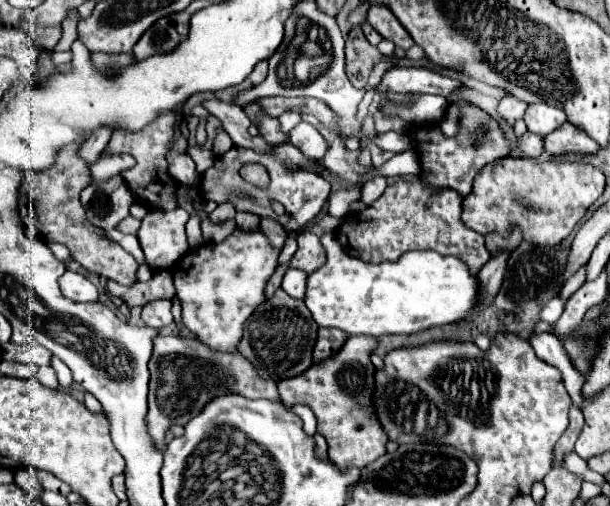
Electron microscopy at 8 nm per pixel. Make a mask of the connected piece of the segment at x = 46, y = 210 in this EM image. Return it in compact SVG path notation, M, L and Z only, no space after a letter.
M69 145L69 149L63 149L57 155L53 169L47 169L45 173L33 171L25 175L25 185L21 191L25 225L35 227L45 243L65 245L71 251L71 257L91 273L115 279L121 285L133 285L137 281L135 273L139 267L133 261L133 255L129 255L117 243L109 241L105 233L101 233L101 229L87 221L85 211L81 209L79 193L89 185L89 167L77 157L77 149L79 145Z

